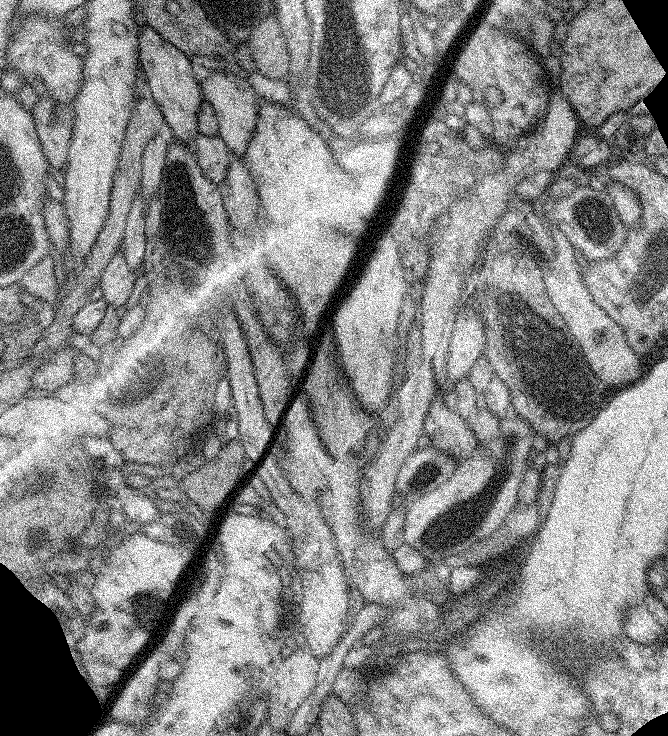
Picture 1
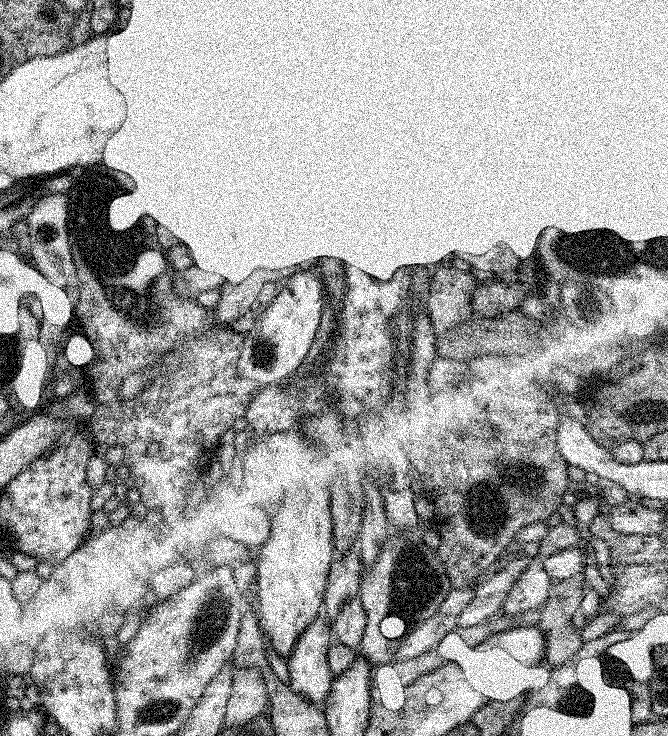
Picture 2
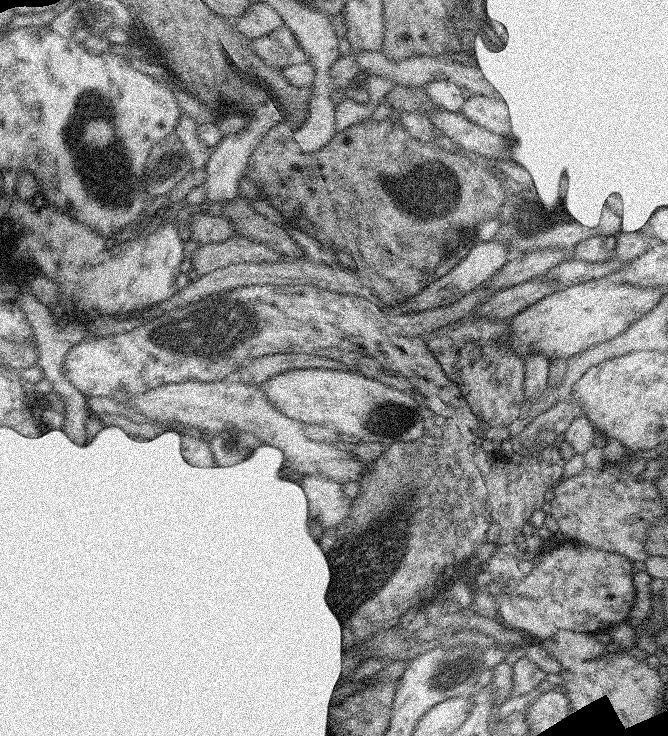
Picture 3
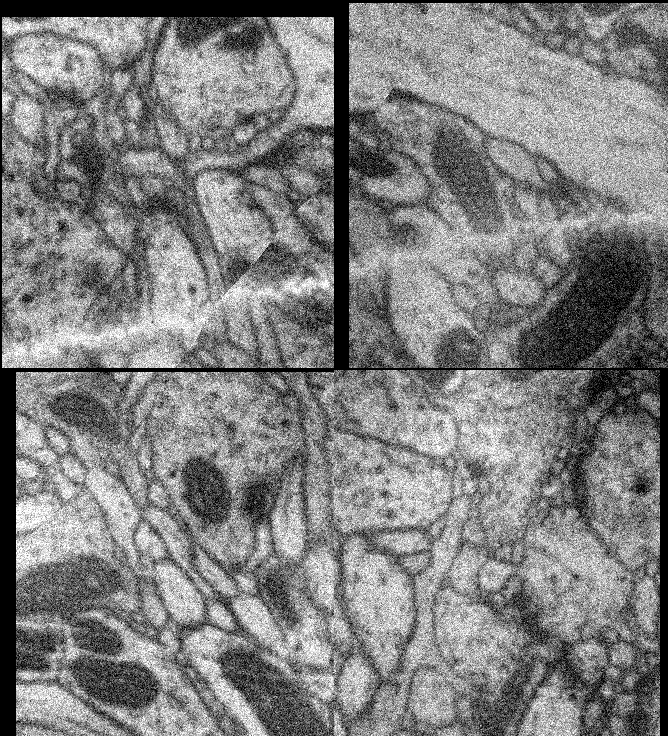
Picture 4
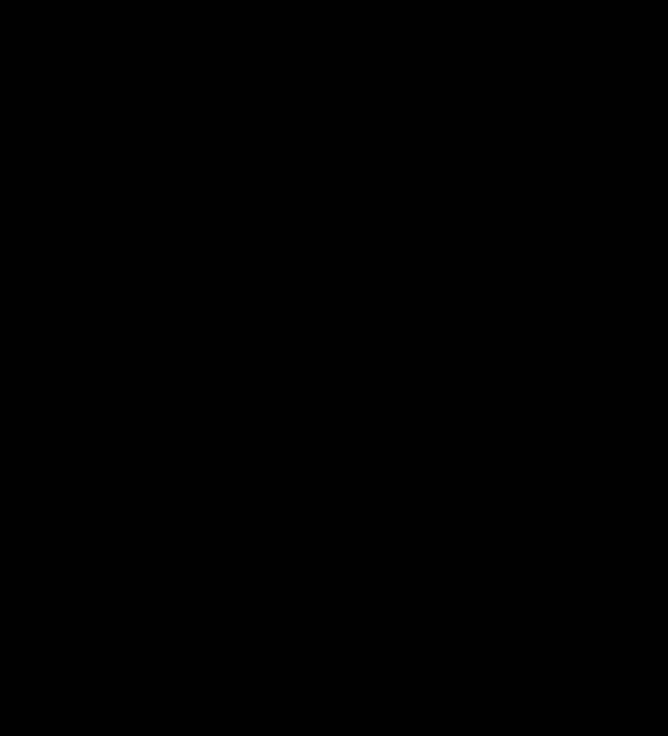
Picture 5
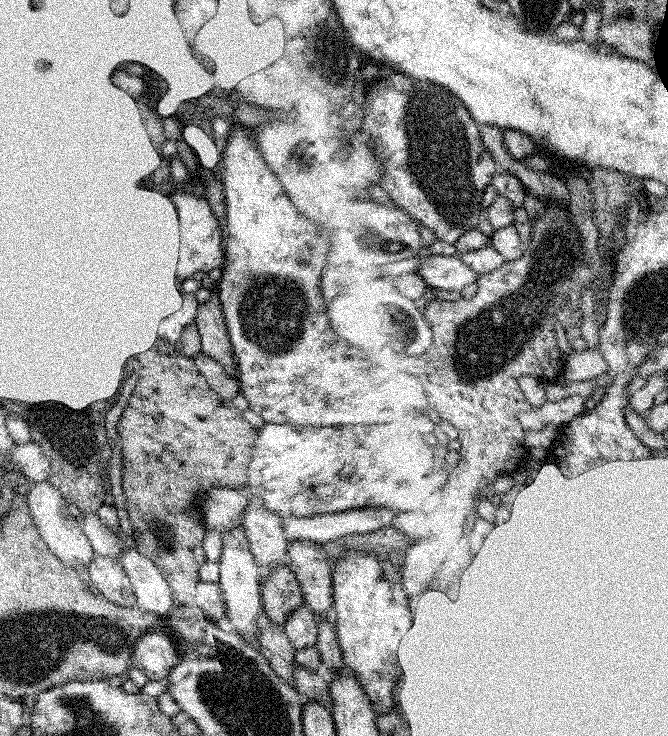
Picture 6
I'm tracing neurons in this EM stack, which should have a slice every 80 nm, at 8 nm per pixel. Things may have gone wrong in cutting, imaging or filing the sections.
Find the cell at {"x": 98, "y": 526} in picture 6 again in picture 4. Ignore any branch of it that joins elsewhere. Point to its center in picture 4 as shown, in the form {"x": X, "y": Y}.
{"x": 178, "y": 543}

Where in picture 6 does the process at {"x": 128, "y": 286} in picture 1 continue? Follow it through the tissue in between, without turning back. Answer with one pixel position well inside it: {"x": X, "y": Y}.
{"x": 156, "y": 653}

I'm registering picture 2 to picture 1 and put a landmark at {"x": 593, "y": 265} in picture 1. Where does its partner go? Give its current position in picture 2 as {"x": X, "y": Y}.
{"x": 28, "y": 310}

